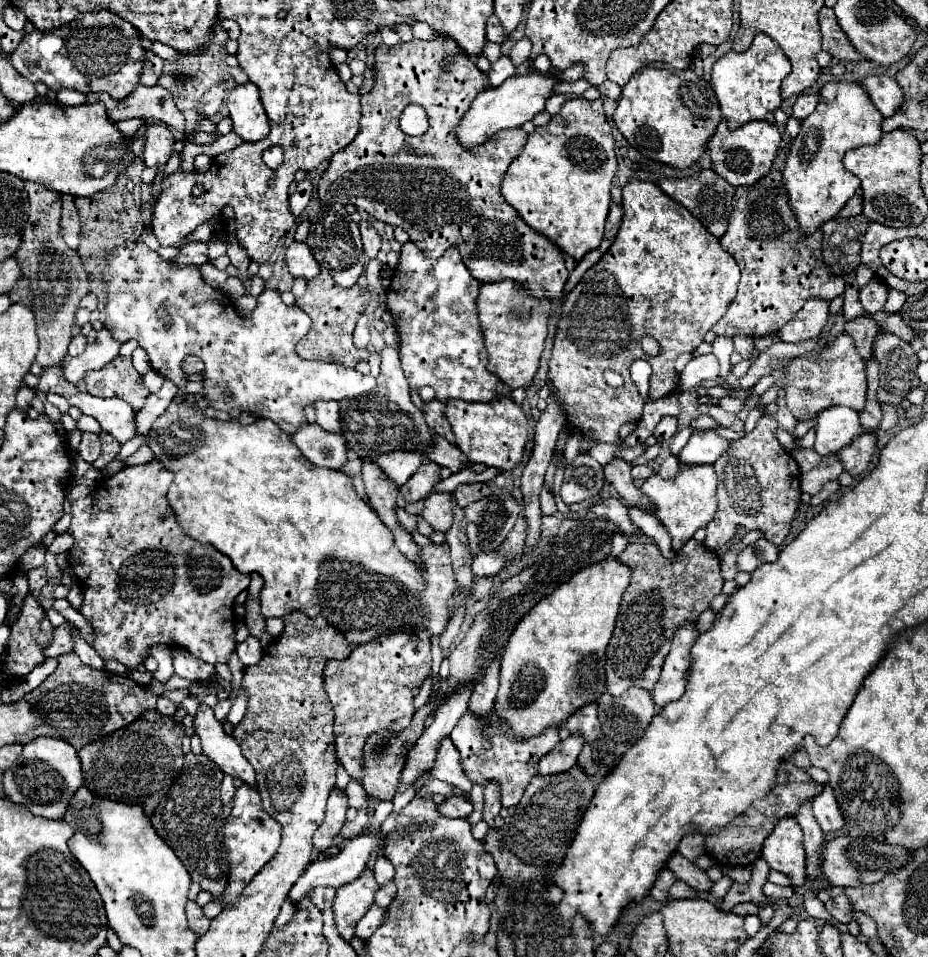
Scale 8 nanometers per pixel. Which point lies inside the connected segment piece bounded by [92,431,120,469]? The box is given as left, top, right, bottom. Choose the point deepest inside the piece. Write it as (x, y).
(110, 447)

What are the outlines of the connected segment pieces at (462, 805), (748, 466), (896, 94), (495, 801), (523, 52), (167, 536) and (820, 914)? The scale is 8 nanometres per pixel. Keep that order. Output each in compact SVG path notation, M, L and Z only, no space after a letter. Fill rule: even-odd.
M448 797L442 803L436 805L438 813L442 813L444 817L462 817L468 819L468 815L472 813L472 801L464 799L464 797Z
M762 415L754 431L730 441L730 449L714 463L718 473L718 511L706 525L706 547L718 549L734 537L736 527L760 529L768 541L782 545L800 503L800 469L794 457L776 439L778 421Z
M876 75L876 77L866 77L860 83L866 87L870 99L874 101L876 109L884 117L890 117L900 109L904 95L902 95L902 87L896 83L896 79L890 79L886 75Z
M494 781L490 785L484 785L484 817L482 819L490 827L494 827L494 819L500 813L500 807L502 807L500 799L502 799L502 793L498 793L498 785L494 785Z
M520 39L520 41L514 43L514 47L512 47L512 51L510 51L510 57L512 57L512 61L514 61L516 65L520 65L524 59L528 59L530 51L532 51L530 41L528 41L528 39Z
M150 461L150 463L144 463L144 465L120 469L116 475L100 481L86 497L76 499L72 503L72 523L68 527L68 533L74 537L74 545L70 547L68 555L70 555L70 567L74 569L74 575L78 579L82 595L84 595L84 603L80 607L80 613L92 625L92 633L94 633L92 647L96 649L96 653L104 661L118 661L132 671L136 671L138 665L142 665L144 655L156 643L164 643L164 645L170 645L170 647L184 647L194 657L208 661L208 663L226 663L228 657L230 657L230 651L236 647L236 639L234 639L234 599L236 599L238 593L242 593L250 585L250 575L238 573L238 569L234 569L232 561L224 553L220 553L212 545L202 545L200 541L194 541L192 537L186 537L186 533L182 533L182 527L178 525L178 519L174 517L174 511L170 509L170 505L166 501L166 493L168 493L168 487L170 487L172 481L174 481L174 475L168 469L164 469L164 465L160 461ZM128 639L134 643L134 649L126 649Z
M813 890L807 891L807 909L809 915L815 918L820 918L826 920L826 922L832 923L836 925L842 933L847 933L848 928L846 925L838 923L834 921L834 918L828 913L825 908L824 903L822 903L818 897L816 892L814 893ZM815 894L815 895L814 895Z

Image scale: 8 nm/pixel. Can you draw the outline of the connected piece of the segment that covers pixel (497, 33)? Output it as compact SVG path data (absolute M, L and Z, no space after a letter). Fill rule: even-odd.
M490 17L490 19L488 19L486 37L488 37L488 41L498 43L498 45L502 45L502 43L508 41L508 35L506 35L506 31L502 29L502 23L498 21L498 17Z

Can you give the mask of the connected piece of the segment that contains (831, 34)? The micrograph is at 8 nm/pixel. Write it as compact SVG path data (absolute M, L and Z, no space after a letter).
M822 7L820 9L818 25L820 25L822 49L824 51L832 53L832 57L836 57L836 59L852 59L852 61L862 59L862 55L854 51L850 41L846 41L846 35L838 27L838 21L836 21L834 11L830 7Z

